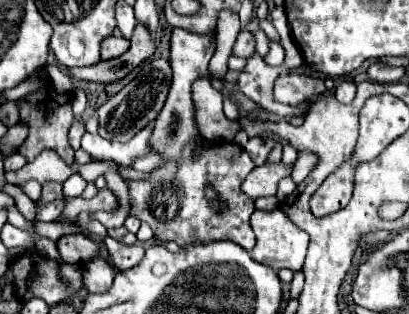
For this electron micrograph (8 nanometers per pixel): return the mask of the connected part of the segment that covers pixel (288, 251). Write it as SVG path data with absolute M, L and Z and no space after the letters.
M274 209L274 211L254 211L250 225L256 233L256 247L252 249L252 257L254 261L272 267L274 271L278 269L290 269L290 271L300 271L304 257L306 257L306 249L308 249L308 235L306 231L302 231L300 227L296 227L282 209Z

